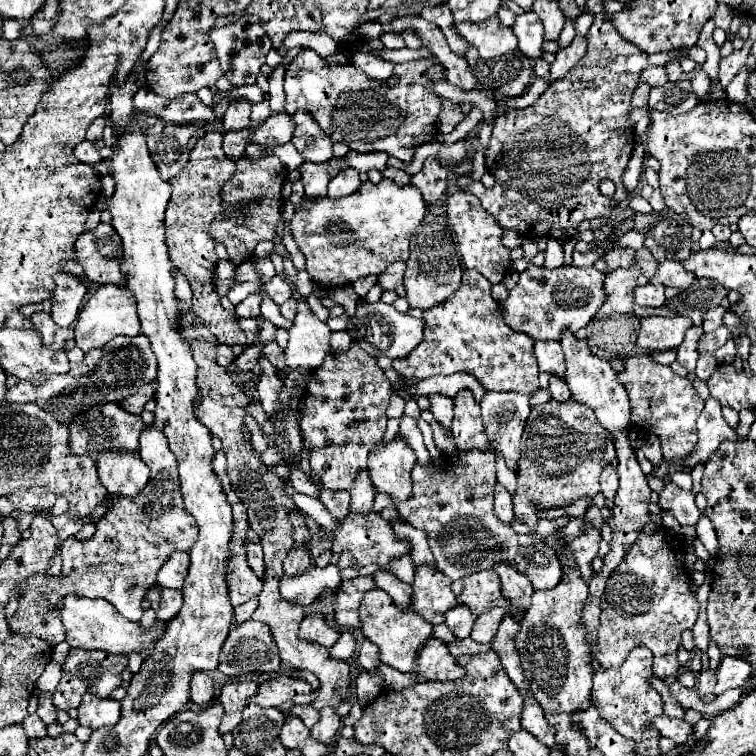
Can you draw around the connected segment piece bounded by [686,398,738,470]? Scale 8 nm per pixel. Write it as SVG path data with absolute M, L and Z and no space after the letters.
M714 398L706 400L706 406L698 416L696 426L698 426L698 444L696 450L690 454L690 458L686 460L688 470L698 462L706 462L706 458L720 446L722 440L738 440L736 430L726 424L726 420L720 414L720 404L716 404Z

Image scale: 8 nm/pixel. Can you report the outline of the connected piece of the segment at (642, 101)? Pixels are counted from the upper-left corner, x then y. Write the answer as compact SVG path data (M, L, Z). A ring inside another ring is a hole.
M644 80L638 84L634 98L632 98L632 106L634 108L642 108L648 104L648 92L650 92L650 84L644 84Z

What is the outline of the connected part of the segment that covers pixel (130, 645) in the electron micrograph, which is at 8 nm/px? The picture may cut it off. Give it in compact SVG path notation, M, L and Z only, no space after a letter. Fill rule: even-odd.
M66 596L64 606L60 610L60 618L66 630L66 642L72 648L82 650L104 650L110 654L144 654L146 650L154 648L160 638L166 632L166 624L154 624L148 630L142 628L138 622L130 622L116 608L106 600L90 600L90 598L78 598L78 596Z

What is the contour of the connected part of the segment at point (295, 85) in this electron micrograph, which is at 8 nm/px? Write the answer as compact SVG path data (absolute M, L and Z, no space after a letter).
M304 48L300 54L286 66L284 74L284 92L286 102L284 110L292 116L296 110L306 110L314 116L318 126L334 140L346 144L354 152L386 152L390 156L400 158L404 164L412 162L414 152L420 144L436 142L438 132L438 114L442 110L444 98L436 94L434 80L428 76L428 68L440 64L436 58L422 58L412 60L404 64L394 66L394 74L388 80L382 80L380 84L374 78L368 78L358 66L354 64L328 64L324 58L320 58L314 50Z

